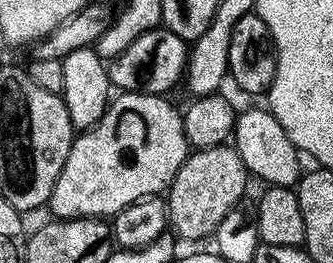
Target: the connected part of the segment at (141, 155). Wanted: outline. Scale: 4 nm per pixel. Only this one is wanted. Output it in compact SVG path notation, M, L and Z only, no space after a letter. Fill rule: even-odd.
M118 93L106 105L105 115L97 121L97 125L82 129L74 137L61 175L58 176L53 194L48 201L58 219L104 219L106 216L118 214L123 208L140 202L143 198L152 198L168 191L173 177L189 157L191 147L183 132L182 111L168 106L164 101L166 99L160 94Z

